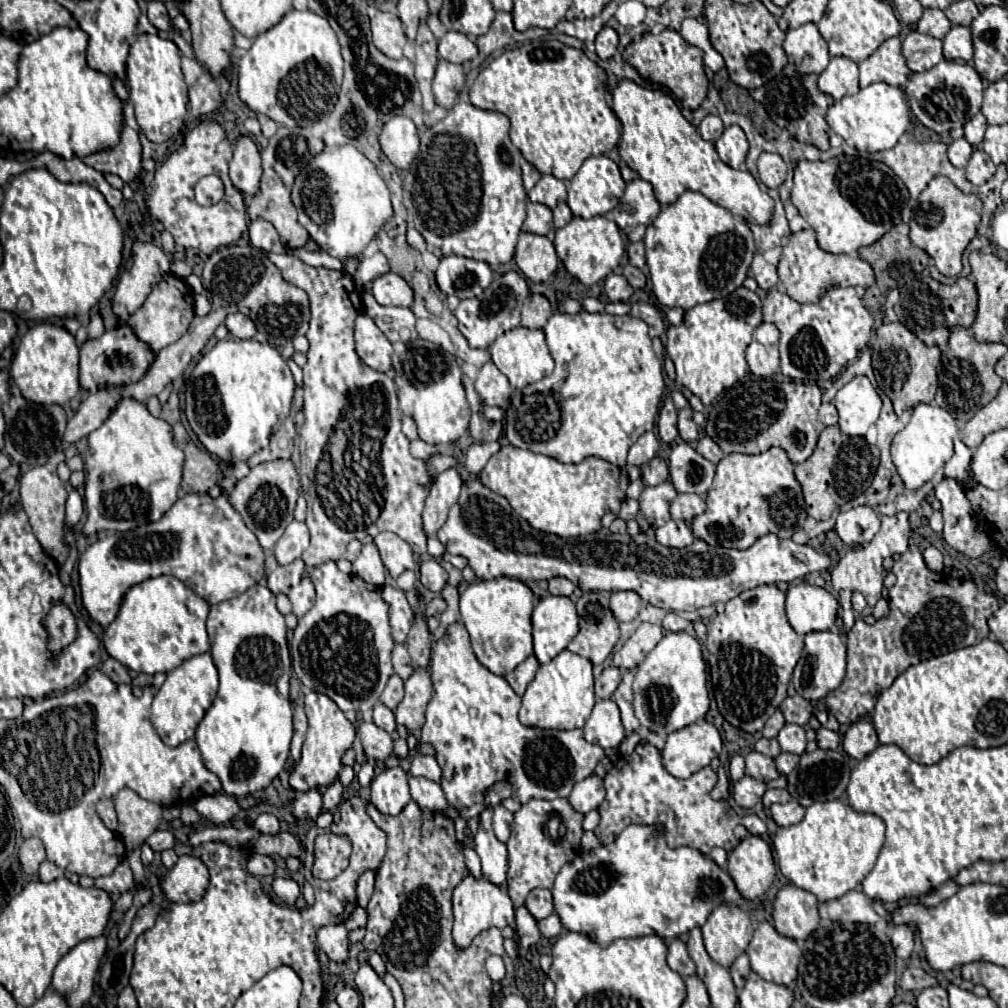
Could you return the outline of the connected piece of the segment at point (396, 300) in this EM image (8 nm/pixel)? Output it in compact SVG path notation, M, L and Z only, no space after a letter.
M387 272L373 280L373 296L383 306L411 306L413 304L413 290L411 286L393 272Z

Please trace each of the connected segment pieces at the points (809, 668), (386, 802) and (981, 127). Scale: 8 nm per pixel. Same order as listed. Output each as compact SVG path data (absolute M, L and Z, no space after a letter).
M827 630L827 632L809 632L805 636L805 656L797 662L793 670L791 684L797 690L799 696L817 702L823 700L839 682L843 680L845 674L845 642L839 636L837 630Z
M401 766L387 768L371 782L371 804L381 814L399 814L411 802L407 774Z
M979 112L975 114L967 124L965 124L965 140L973 146L979 146L983 142L983 134L987 130L987 120L985 116Z

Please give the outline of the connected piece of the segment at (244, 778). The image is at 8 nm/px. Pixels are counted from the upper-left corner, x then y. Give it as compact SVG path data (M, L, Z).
M255 584L237 598L211 605L207 618L211 656L219 670L219 692L199 724L195 740L203 764L221 780L223 790L231 796L247 796L267 788L285 768L289 758L289 744L293 737L293 708L289 696L291 658L287 650L285 616L275 608L273 598L275 594L267 586Z

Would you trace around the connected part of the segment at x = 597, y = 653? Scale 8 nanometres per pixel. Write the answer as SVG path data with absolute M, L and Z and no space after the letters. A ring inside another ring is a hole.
M585 592L577 600L579 634L567 650L603 664L619 640L619 622L609 610L609 592Z

